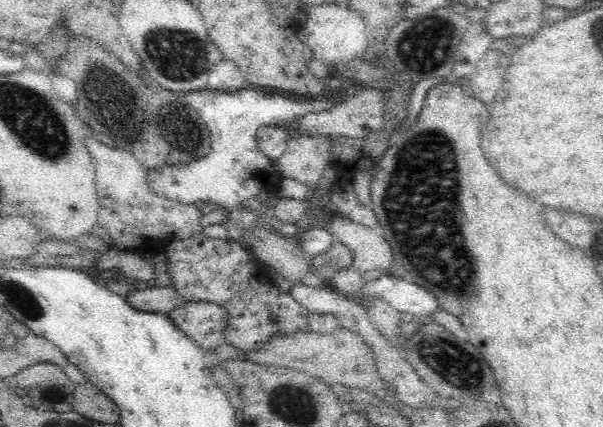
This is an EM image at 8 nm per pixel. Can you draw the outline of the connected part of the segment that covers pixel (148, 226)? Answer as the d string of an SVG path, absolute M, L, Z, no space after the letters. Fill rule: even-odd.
M89 137L86 139L88 150L91 152L96 169L96 192L99 198L98 229L106 231L106 238L113 241L118 250L131 250L140 245L141 239L153 239L157 248L164 248L173 241L183 241L202 233L199 205L185 205L173 201L163 195L155 194L147 179L147 170L133 154L119 148L108 148L99 141Z

